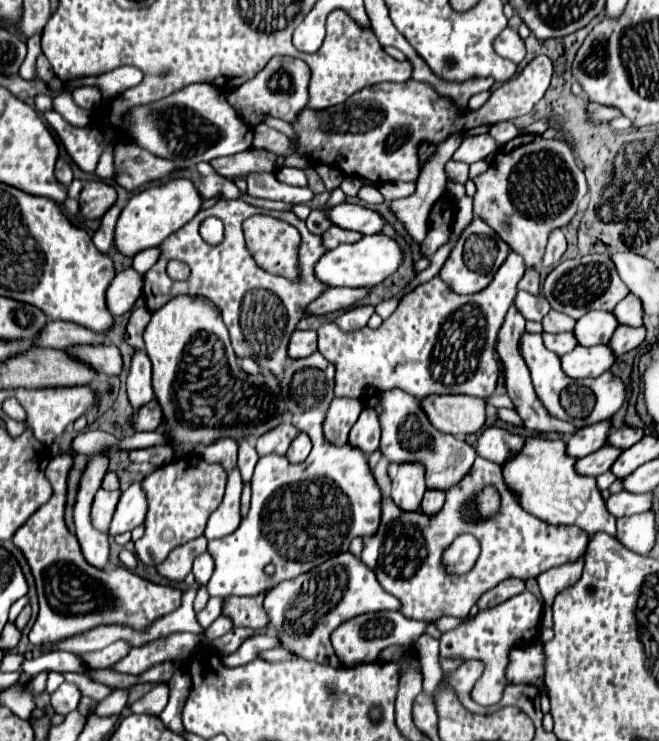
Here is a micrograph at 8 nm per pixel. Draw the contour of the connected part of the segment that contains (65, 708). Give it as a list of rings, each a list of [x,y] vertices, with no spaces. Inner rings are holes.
[[[63,683],[53,695],[51,695],[51,705],[59,715],[67,715],[69,711],[75,711],[81,699],[81,691],[75,683]]]

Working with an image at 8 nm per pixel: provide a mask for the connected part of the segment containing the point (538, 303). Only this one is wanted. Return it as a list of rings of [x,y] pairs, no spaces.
[[[519,291],[517,293],[517,297],[515,297],[515,305],[517,305],[517,309],[521,311],[521,315],[527,319],[527,321],[541,321],[547,313],[549,313],[549,309],[551,309],[551,305],[547,303],[547,299],[543,297],[543,295],[529,295],[529,293],[525,293],[525,291]]]

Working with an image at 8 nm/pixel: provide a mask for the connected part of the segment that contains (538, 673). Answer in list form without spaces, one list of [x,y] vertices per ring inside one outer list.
[[[543,643],[527,645],[515,649],[509,659],[507,679],[509,683],[525,683],[525,685],[543,685],[543,671],[545,671],[545,653]]]

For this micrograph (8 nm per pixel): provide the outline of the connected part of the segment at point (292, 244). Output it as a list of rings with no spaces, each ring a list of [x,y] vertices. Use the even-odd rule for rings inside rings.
[[[253,215],[243,223],[243,233],[245,233],[245,241],[247,241],[247,249],[251,251],[255,263],[273,273],[273,275],[283,275],[287,279],[293,279],[299,275],[299,265],[297,265],[297,251],[299,251],[299,243],[301,237],[297,233],[295,227],[291,227],[285,221],[279,221],[271,215]]]

